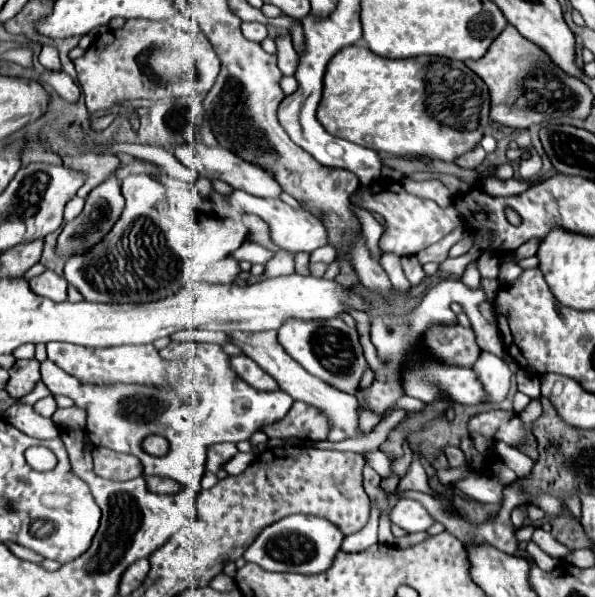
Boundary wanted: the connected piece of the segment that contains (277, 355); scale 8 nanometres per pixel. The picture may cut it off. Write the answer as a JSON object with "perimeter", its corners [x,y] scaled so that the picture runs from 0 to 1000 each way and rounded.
{"perimeter":[[[385,556],[385,566],[395,580],[405,583],[405,590],[412,596],[418,596],[439,620],[445,620],[449,626],[455,626],[469,650],[479,653],[482,660],[489,660],[489,667],[506,670],[513,677],[523,677],[529,683],[536,683],[539,690],[546,690],[560,710],[556,727],[553,727],[553,740],[573,740],[580,734],[593,734],[603,727],[600,720],[600,700],[603,700],[603,683],[600,683],[600,670],[590,660],[570,657],[566,650],[550,647],[543,637],[536,637],[533,630],[523,630],[516,620],[509,620],[506,610],[499,610],[479,586],[476,580],[466,573],[466,556]]]}

